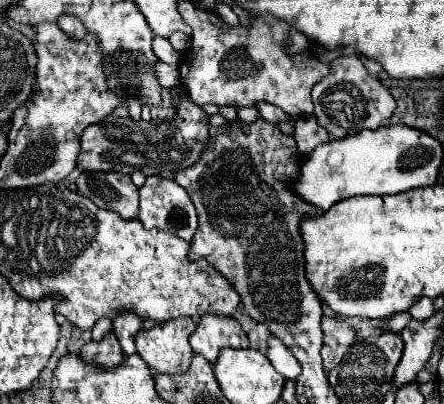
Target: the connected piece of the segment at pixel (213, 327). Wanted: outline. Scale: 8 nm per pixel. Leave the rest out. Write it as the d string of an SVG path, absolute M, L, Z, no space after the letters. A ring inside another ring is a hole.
M206 313L196 325L196 331L190 337L190 345L194 353L204 355L210 363L214 363L220 349L224 347L246 349L248 337L236 319Z

